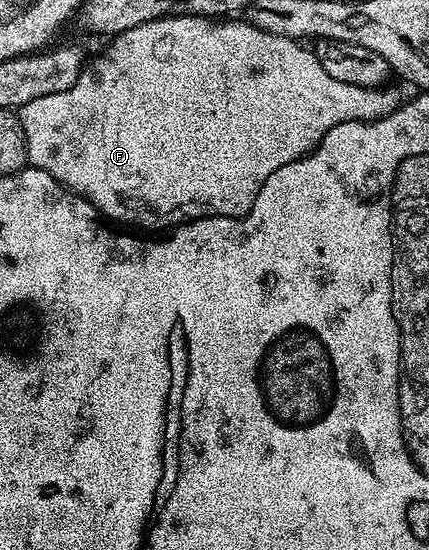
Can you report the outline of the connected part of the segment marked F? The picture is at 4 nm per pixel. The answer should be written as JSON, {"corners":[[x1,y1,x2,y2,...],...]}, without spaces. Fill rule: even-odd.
{"corners":[[160,17,154,21,143,23,139,27,131,27,127,31,118,33,110,41,113,42,94,61,92,58,85,68,81,70,81,74,75,79,75,83,71,88,67,91,59,91,55,95,43,95,43,99,31,99,31,103,21,106,19,116,25,142,27,143,28,164,32,168,47,171,47,175,51,175,61,185,64,185,69,192,77,193,80,197,87,198,100,211,102,217,110,222,124,223,129,227,140,227,145,231,164,231,172,226,184,225,185,222,194,221,200,217,246,217,255,203,255,195,261,190,263,183,267,183,267,179,271,174,279,171,279,167,283,167,292,161,298,161,299,158,304,157,307,153,312,153,323,139,323,135,327,135,327,131,331,131,331,127,339,127,339,123,351,123,352,121,374,121,395,112,403,104,403,96,401,97,400,89,402,86,400,84,397,84,397,86,393,85,394,83,389,83,384,87,372,89,371,87,355,87,351,83,339,83,339,79,331,79,331,75,327,75,327,71,323,71,316,52,312,48,304,49,304,44,301,41,293,41,290,37,280,37,279,35,271,35,267,31,259,31,259,27,249,24,244,19,225,19,218,23,216,20,208,17]]}

